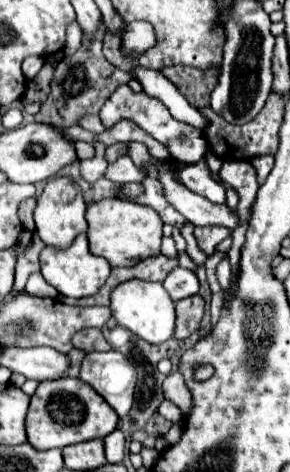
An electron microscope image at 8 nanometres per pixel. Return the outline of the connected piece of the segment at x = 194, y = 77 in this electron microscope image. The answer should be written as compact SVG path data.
M170 66L160 70L170 82L176 82L176 88L186 96L186 100L202 108L208 104L208 96L218 82L220 70L196 70L192 66Z

